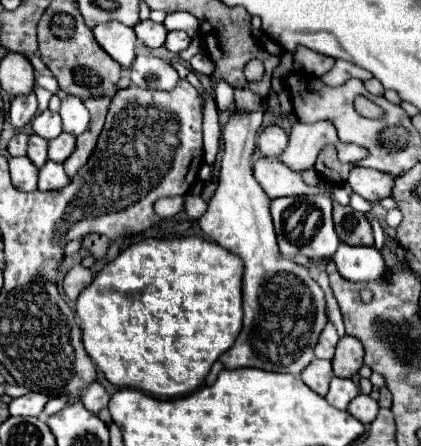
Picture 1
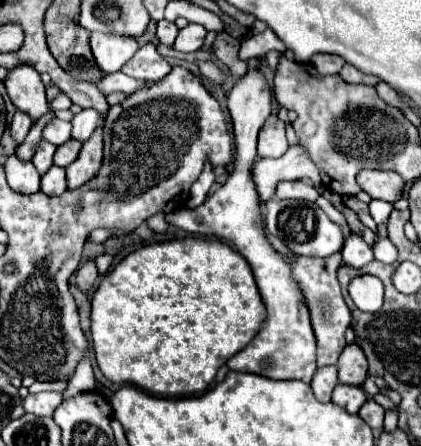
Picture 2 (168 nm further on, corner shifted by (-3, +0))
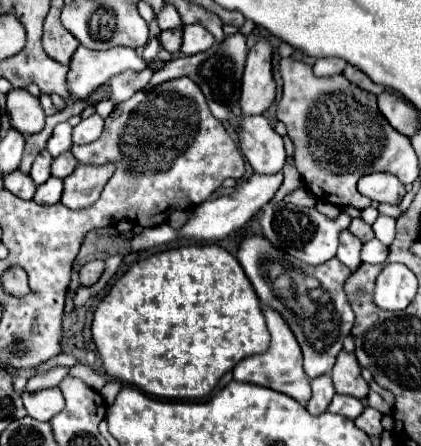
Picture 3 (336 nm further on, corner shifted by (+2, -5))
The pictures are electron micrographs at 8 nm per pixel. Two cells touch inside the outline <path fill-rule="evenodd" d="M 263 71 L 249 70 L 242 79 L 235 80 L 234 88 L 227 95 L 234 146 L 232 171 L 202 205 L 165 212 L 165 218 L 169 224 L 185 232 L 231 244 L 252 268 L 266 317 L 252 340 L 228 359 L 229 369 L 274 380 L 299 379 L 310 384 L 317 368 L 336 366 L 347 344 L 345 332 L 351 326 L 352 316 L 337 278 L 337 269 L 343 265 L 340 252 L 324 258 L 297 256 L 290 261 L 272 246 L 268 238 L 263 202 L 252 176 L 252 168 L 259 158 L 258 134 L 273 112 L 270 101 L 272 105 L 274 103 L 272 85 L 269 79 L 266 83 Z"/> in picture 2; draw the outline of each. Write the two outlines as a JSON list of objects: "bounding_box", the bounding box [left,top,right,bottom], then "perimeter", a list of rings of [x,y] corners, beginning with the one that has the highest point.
[{"bounding_box":[165,69,317,384],"perimeter":[[[264,69],[249,70],[242,79],[235,80],[234,88],[227,95],[234,146],[230,164],[232,171],[219,189],[210,197],[207,196],[202,205],[165,212],[165,218],[169,224],[185,232],[231,244],[252,268],[263,307],[266,308],[266,317],[252,340],[228,359],[229,369],[256,373],[274,380],[299,379],[310,384],[317,370],[317,342],[310,309],[302,287],[292,276],[292,261],[285,259],[268,238],[263,202],[252,176],[252,168],[259,158],[258,134],[273,112],[270,101],[272,105],[274,103],[272,85],[269,79],[266,83],[263,71]]]},{"bounding_box":[292,252,351,368],"perimeter":[[[340,252],[328,257],[297,256],[292,261],[292,276],[302,287],[305,299],[310,309],[312,327],[317,342],[317,368],[336,366],[340,353],[347,344],[346,328],[351,326],[351,312],[345,303],[343,293],[337,278],[337,269],[343,265]]]}]

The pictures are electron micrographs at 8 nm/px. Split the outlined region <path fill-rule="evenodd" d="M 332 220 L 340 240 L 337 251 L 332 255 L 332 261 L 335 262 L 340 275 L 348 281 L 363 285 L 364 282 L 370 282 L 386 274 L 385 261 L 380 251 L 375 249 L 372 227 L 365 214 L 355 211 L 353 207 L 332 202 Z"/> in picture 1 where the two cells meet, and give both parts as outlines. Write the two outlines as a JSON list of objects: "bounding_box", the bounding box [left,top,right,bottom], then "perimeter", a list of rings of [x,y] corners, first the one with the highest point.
[{"bounding_box":[332,202,374,247],"perimeter":[[[332,202],[332,220],[340,243],[374,247],[372,227],[365,214],[353,207]]]},{"bounding_box":[332,243,386,285],"perimeter":[[[340,243],[332,255],[340,275],[348,281],[363,285],[364,282],[386,274],[386,264],[378,249],[367,246],[353,246]]]}]

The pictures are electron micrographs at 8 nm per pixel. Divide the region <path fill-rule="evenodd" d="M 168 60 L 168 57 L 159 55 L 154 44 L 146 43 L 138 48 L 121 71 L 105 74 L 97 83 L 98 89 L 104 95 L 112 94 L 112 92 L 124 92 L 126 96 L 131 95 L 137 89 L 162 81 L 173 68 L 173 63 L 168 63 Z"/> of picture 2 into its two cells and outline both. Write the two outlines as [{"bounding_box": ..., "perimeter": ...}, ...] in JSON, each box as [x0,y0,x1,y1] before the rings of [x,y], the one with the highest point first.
[{"bounding_box":[121,43,173,82],"perimeter":[[[146,43],[138,48],[121,72],[144,82],[162,81],[173,68],[173,63],[168,60],[168,57],[159,55],[154,44]]]},{"bounding_box":[97,71,153,96],"perimeter":[[[121,71],[105,74],[105,76],[97,83],[98,89],[104,95],[112,94],[112,92],[124,92],[126,96],[136,92],[137,89],[152,86],[153,82],[144,82],[141,80],[130,78]]]}]

